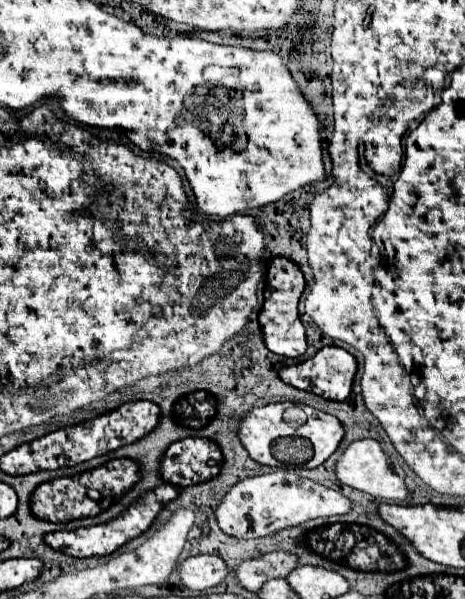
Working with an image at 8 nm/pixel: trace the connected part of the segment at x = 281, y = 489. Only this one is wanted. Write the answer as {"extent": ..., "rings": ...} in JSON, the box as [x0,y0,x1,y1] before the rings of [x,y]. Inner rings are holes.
{"extent":[215,469,351,539],"rings":[[[277,469],[267,475],[247,477],[233,485],[215,509],[215,519],[223,533],[235,539],[255,539],[277,533],[281,529],[301,525],[315,517],[331,517],[349,513],[351,501],[339,491],[317,485],[299,477],[293,469]]]}

